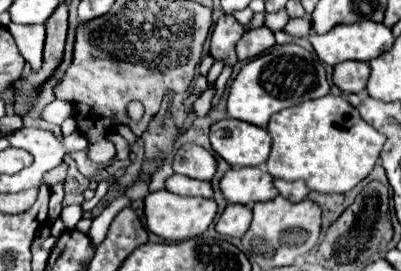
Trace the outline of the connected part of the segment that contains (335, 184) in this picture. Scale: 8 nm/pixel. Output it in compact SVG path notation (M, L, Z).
M333 94L273 114L267 130L273 138L267 172L273 178L305 180L309 190L317 192L353 190L371 174L385 144L385 136L361 120L357 108Z

